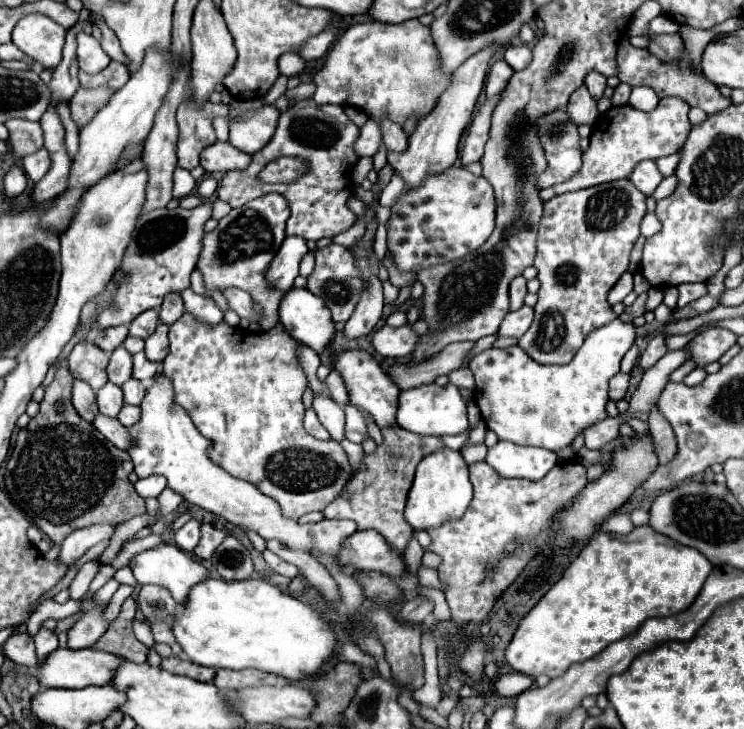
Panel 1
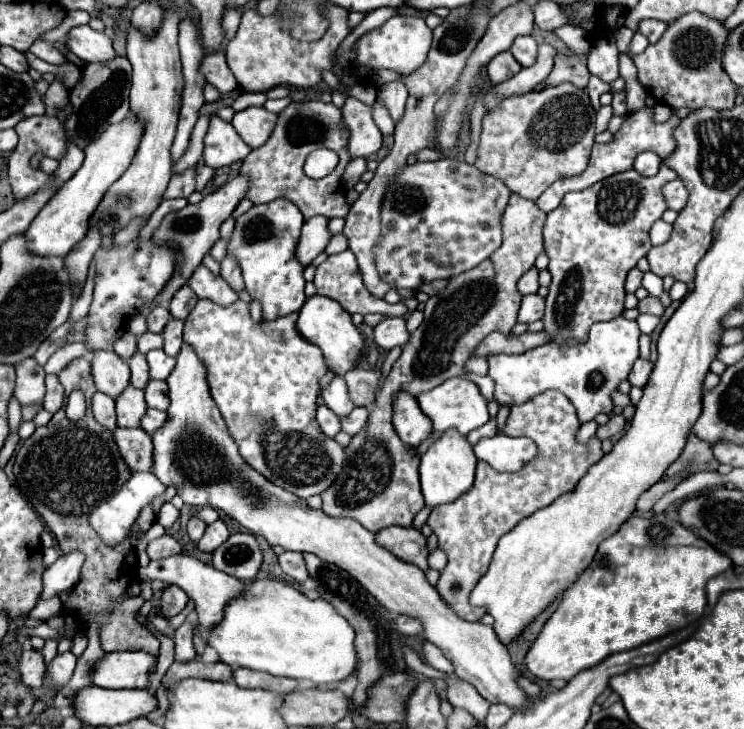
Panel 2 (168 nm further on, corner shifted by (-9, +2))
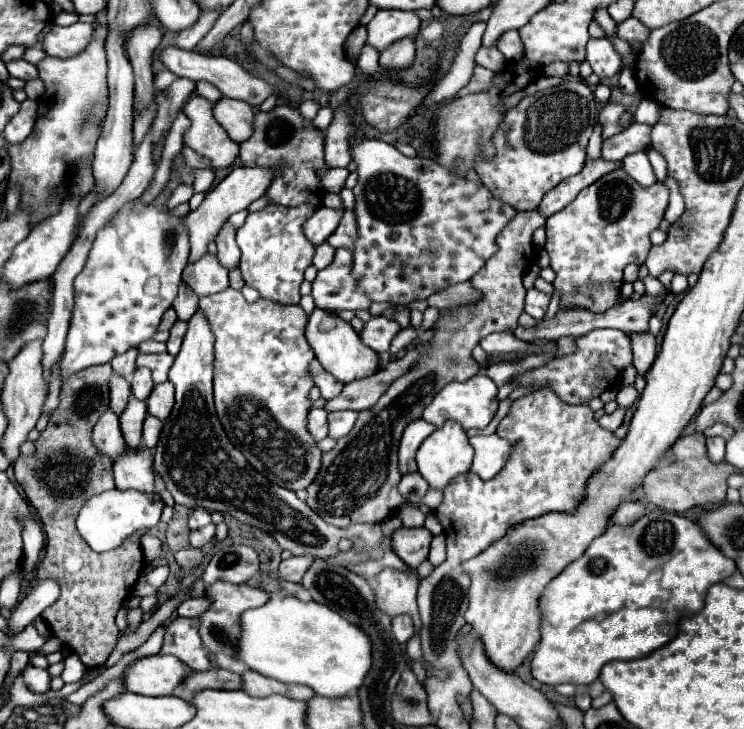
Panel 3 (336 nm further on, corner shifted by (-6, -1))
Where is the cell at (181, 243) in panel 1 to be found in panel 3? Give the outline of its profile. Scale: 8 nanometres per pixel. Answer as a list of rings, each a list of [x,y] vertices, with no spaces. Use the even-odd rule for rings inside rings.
[[[240,166],[240,168],[234,168],[216,188],[206,192],[204,202],[194,212],[190,212],[188,216],[182,218],[182,224],[184,224],[184,228],[186,228],[188,236],[190,236],[190,258],[188,258],[188,262],[192,264],[198,258],[202,258],[204,252],[208,252],[208,244],[218,236],[220,228],[226,224],[230,214],[234,214],[238,210],[244,210],[254,200],[262,198],[270,182],[272,182],[272,172],[268,172],[266,168]]]

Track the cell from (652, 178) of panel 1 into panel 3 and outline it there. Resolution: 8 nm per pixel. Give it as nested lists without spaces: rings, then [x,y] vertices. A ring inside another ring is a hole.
[[[634,152],[634,154],[628,154],[624,160],[622,160],[622,168],[636,180],[640,182],[642,186],[652,186],[656,182],[656,176],[654,176],[654,170],[650,166],[650,160],[646,156],[646,152]]]

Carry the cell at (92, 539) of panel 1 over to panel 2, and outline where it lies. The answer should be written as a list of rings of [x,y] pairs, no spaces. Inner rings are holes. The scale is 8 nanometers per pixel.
[[[73,551],[69,555],[61,555],[49,569],[43,573],[43,593],[39,599],[59,597],[69,591],[79,581],[79,571],[83,565],[83,553]]]

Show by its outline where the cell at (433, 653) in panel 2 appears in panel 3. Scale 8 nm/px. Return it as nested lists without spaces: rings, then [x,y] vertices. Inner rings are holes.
[[[386,568],[376,576],[374,592],[376,592],[376,604],[380,604],[380,610],[386,612],[391,618],[399,614],[410,614],[414,622],[416,634],[422,630],[422,620],[416,606],[416,590],[418,590],[420,578],[416,572],[396,572],[392,568]]]

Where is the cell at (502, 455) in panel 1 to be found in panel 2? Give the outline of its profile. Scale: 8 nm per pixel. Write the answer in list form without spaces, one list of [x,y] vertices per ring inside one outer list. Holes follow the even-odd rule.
[[[495,435],[485,437],[473,447],[477,459],[489,463],[495,471],[519,471],[537,455],[537,447],[527,437]]]

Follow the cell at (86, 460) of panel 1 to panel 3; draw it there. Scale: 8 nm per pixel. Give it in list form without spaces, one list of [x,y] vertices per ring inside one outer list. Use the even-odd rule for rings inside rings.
[[[110,364],[100,366],[88,366],[80,372],[70,374],[62,380],[62,392],[60,392],[60,406],[54,410],[48,426],[40,432],[40,438],[34,442],[36,450],[32,456],[20,456],[14,462],[14,474],[18,484],[24,488],[28,502],[36,508],[36,514],[40,522],[44,524],[46,532],[46,556],[40,562],[36,570],[36,582],[44,578],[56,578],[60,580],[62,594],[56,600],[56,604],[48,606],[42,612],[42,620],[50,626],[52,634],[58,636],[66,648],[76,652],[84,666],[96,668],[106,662],[106,658],[112,654],[118,642],[118,628],[114,624],[116,612],[120,610],[120,604],[124,598],[128,598],[134,590],[134,584],[138,582],[140,570],[144,568],[144,554],[140,548],[140,538],[148,530],[136,530],[128,540],[122,544],[122,552],[104,552],[98,554],[92,548],[88,548],[86,540],[80,536],[76,528],[76,516],[80,508],[96,494],[102,494],[106,490],[114,488],[114,476],[112,476],[112,460],[104,456],[94,444],[92,444],[92,428],[96,420],[102,416],[102,412],[108,408],[108,378],[112,376]]]

